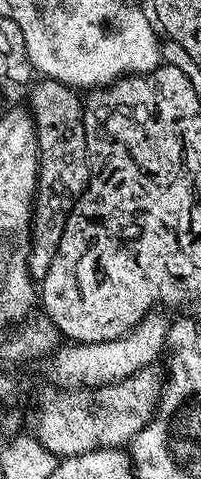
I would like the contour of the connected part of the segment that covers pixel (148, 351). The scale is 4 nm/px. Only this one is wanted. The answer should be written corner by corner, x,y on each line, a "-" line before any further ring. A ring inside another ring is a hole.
152,311
132,327
116,341
102,341
101,343
67,343
55,350
50,358
51,373
56,377
54,380
63,387
94,387
97,385
108,385
114,381
120,381
126,377
132,377
137,371
152,368
159,356
164,356
167,348
168,318
163,318
159,311

